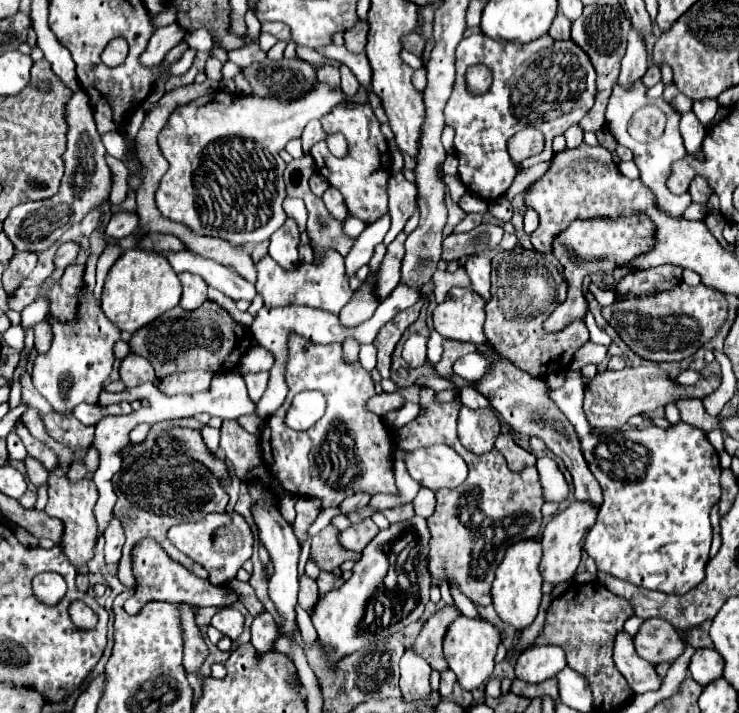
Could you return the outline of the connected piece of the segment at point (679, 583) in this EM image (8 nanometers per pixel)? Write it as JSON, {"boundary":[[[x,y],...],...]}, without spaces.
{"boundary":[[[568,370],[566,374],[568,382],[558,390],[548,390],[548,396],[576,428],[582,454],[604,492],[598,520],[584,542],[586,554],[594,558],[598,572],[606,572],[612,578],[622,578],[636,586],[658,590],[664,594],[686,594],[704,580],[704,570],[708,562],[708,550],[712,542],[712,526],[708,514],[720,498],[720,462],[716,450],[708,442],[704,430],[684,422],[672,424],[666,430],[650,426],[628,428],[614,434],[594,432],[582,410],[584,388],[580,382],[580,374],[572,370]]]}

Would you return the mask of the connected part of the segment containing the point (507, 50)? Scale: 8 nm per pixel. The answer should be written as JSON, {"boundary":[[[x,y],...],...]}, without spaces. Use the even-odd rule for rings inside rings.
{"boundary":[[[484,34],[462,38],[456,48],[456,86],[444,108],[444,116],[446,124],[456,132],[454,150],[460,162],[458,174],[466,190],[486,202],[504,196],[520,170],[554,156],[552,138],[578,124],[594,104],[594,96],[594,66],[588,54],[570,40],[554,42],[548,34],[528,44],[496,42]],[[472,64],[486,64],[494,72],[492,88],[484,96],[472,96],[464,86],[466,68]],[[528,126],[542,130],[546,138],[544,150],[520,164],[514,164],[506,144],[518,130]]]}

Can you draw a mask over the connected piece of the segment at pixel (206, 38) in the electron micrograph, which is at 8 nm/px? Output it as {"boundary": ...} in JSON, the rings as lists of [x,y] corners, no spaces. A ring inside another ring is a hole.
{"boundary":[[[196,30],[196,32],[192,32],[192,34],[186,34],[184,40],[186,40],[186,44],[188,44],[190,48],[194,48],[196,52],[206,52],[206,54],[210,54],[210,56],[216,56],[216,58],[218,58],[220,62],[224,62],[224,64],[228,62],[228,54],[226,54],[224,50],[212,46],[212,34],[210,34],[208,30]]]}

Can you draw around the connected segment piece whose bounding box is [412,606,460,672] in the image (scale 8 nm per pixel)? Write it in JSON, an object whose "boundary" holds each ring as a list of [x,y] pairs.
{"boundary":[[[444,606],[440,612],[430,616],[430,620],[424,624],[424,628],[420,630],[420,634],[418,634],[418,638],[412,646],[416,650],[416,654],[420,654],[438,672],[448,668],[448,664],[444,660],[444,654],[442,654],[442,638],[444,638],[446,628],[458,616],[460,616],[458,608]]]}

